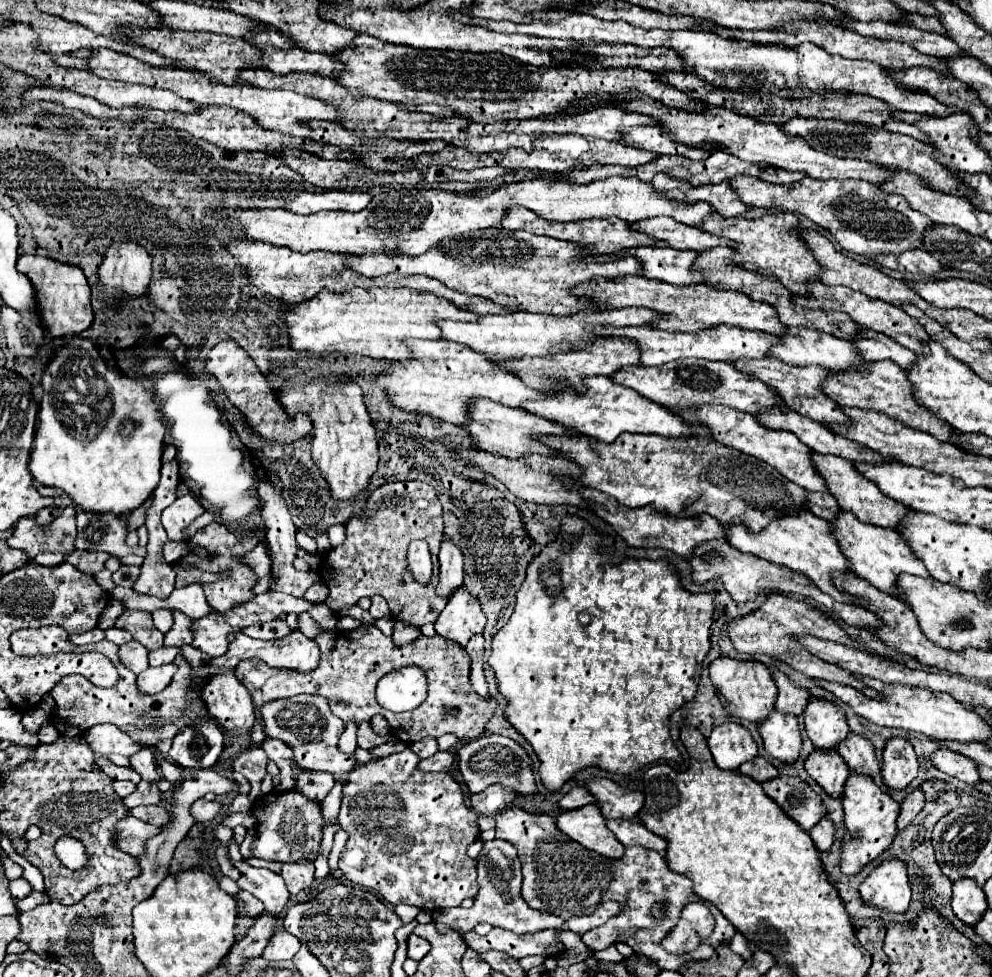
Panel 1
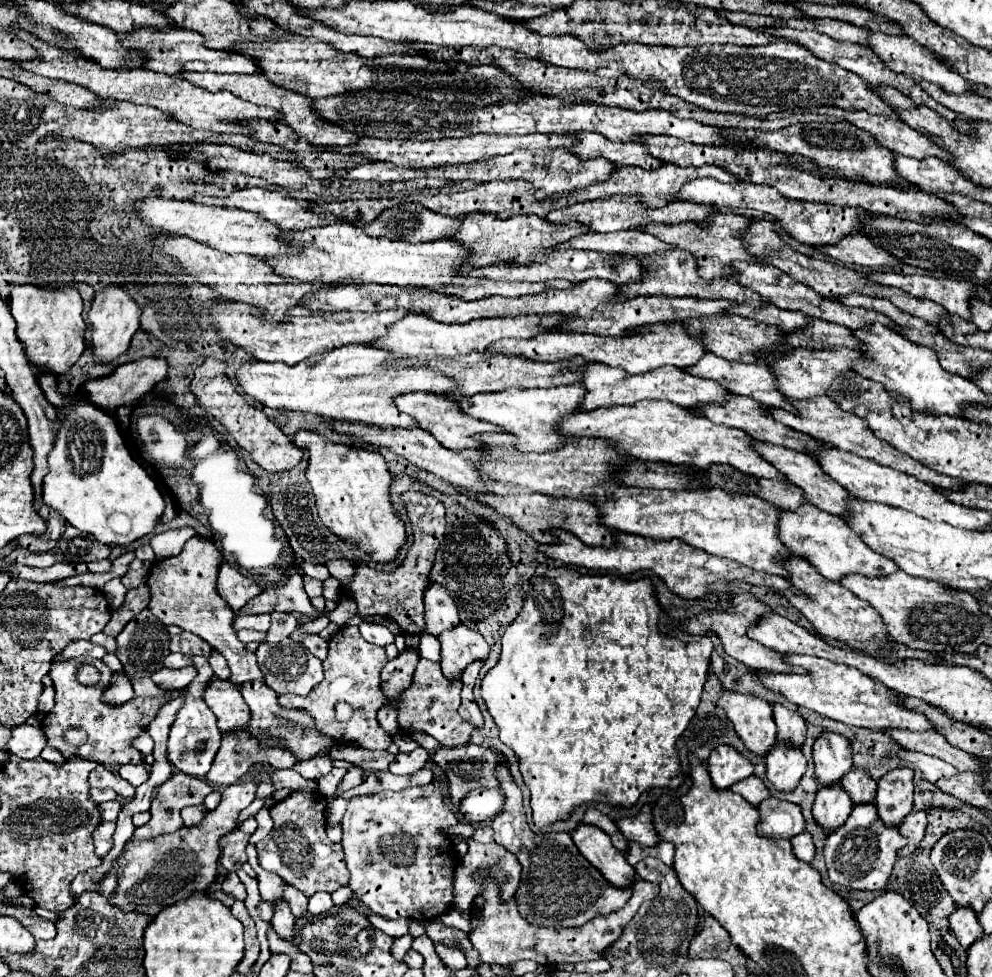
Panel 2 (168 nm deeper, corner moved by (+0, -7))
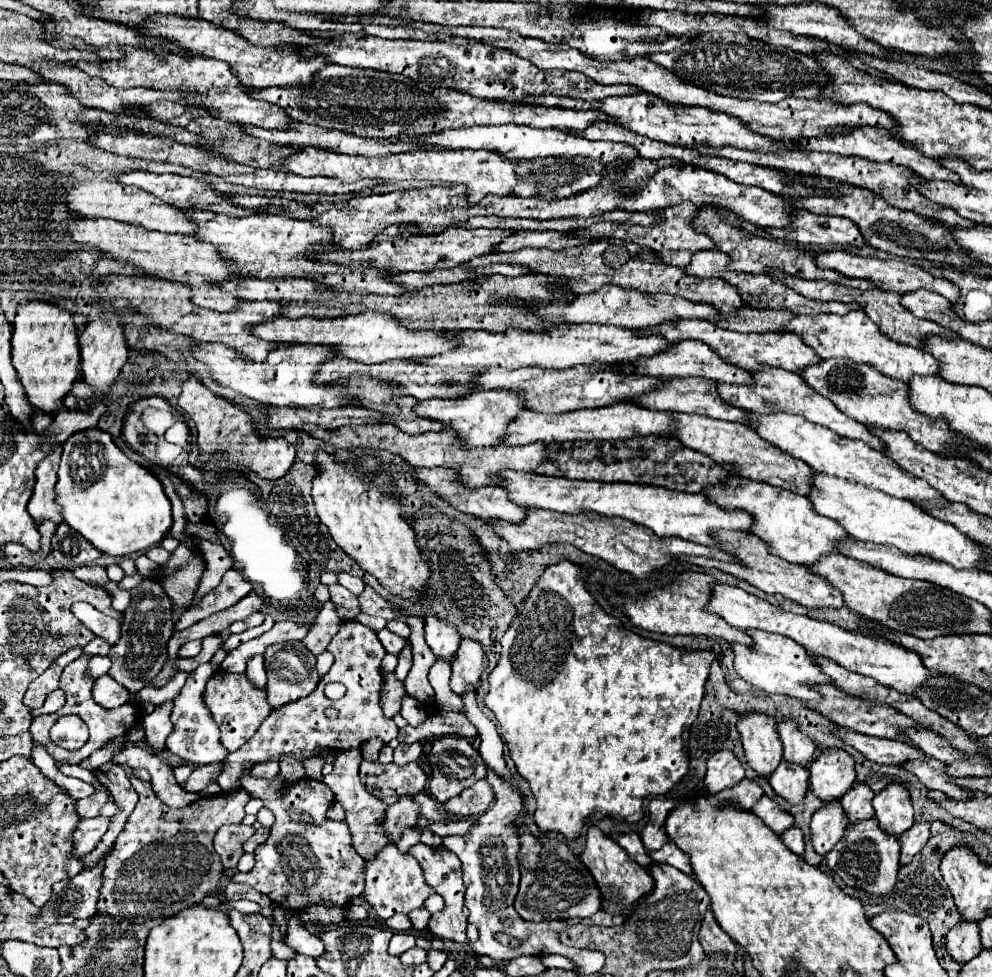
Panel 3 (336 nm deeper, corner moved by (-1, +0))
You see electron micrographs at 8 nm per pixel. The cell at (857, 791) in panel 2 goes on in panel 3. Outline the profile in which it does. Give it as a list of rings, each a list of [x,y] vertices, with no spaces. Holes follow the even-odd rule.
[[[853,783],[853,787],[841,797],[841,803],[849,821],[861,821],[861,819],[873,817],[875,815],[871,805],[873,797],[875,793],[867,783]]]

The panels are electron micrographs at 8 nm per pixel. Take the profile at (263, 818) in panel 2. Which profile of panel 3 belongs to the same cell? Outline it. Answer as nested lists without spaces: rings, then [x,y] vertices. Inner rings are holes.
[[[261,827],[261,829],[257,829],[255,831],[255,835],[245,843],[245,851],[249,851],[249,853],[253,853],[255,851],[255,847],[259,845],[259,843],[263,843],[265,839],[269,837],[269,829],[267,827]]]

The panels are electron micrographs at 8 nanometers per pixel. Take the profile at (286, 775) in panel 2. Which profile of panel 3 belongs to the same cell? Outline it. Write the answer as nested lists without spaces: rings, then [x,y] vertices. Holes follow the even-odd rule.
[[[277,761],[257,763],[257,765],[251,769],[251,775],[253,775],[253,777],[259,777],[259,779],[273,779],[273,777],[277,777],[277,773],[279,773],[279,763],[277,763]]]

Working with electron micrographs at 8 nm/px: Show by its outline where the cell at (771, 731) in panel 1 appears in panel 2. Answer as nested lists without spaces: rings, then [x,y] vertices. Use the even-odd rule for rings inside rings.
[[[774,744],[766,756],[766,778],[778,792],[792,792],[806,772],[806,758],[800,750]]]

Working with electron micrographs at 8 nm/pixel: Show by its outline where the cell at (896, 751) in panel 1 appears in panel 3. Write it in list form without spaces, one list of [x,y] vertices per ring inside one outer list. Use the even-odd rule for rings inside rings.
[[[891,781],[881,793],[875,795],[873,807],[879,827],[885,833],[901,835],[909,829],[909,825],[913,825],[913,805],[905,783]]]

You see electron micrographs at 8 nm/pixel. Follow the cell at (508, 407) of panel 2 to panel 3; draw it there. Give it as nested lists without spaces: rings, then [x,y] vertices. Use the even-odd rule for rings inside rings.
[[[493,389],[493,391],[477,391],[467,397],[459,399],[427,399],[419,401],[415,411],[421,417],[435,419],[435,421],[447,421],[457,431],[461,439],[465,439],[467,445],[479,447],[479,445],[501,445],[507,437],[507,425],[515,421],[517,415],[523,413],[525,397],[523,393],[513,393],[507,389]]]

